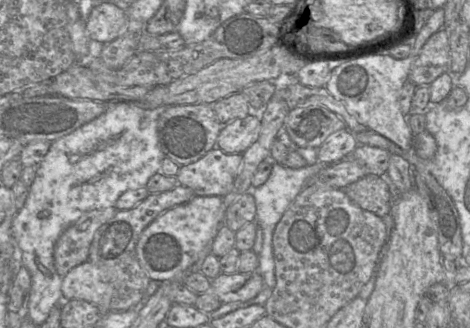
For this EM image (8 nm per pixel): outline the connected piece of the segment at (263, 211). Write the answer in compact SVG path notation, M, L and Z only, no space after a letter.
M318 161L316 164L294 169L282 164L274 163L268 180L259 187L251 188L250 192L253 195L256 204L255 223L262 229L263 234L262 250L258 255L259 266L257 271L262 276L264 285L268 288L273 289L276 285L275 263L272 247L274 229L291 203L304 187L306 187L307 181L317 175L327 165L330 164L323 164Z

